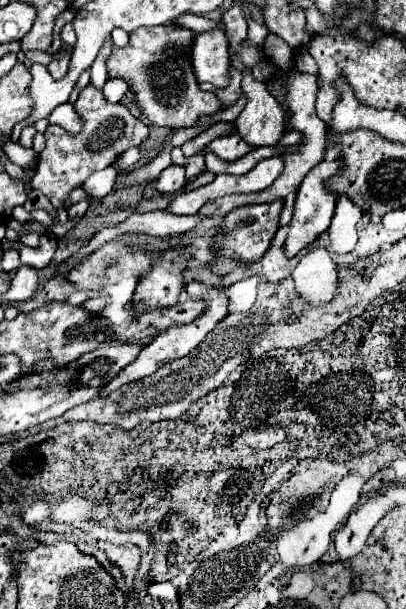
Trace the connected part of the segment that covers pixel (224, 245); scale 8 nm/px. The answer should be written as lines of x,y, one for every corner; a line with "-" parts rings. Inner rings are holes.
276,199
272,203
264,203
264,205
246,205
246,207
238,207
234,211
230,211
224,221
222,221
222,231
214,237
214,245
216,249
220,249
224,253
224,259
216,261
212,271
216,275
226,275
232,271
234,261
256,261
264,255
264,251
268,251
272,237
278,229
278,221
280,221
280,213
282,213
284,201

